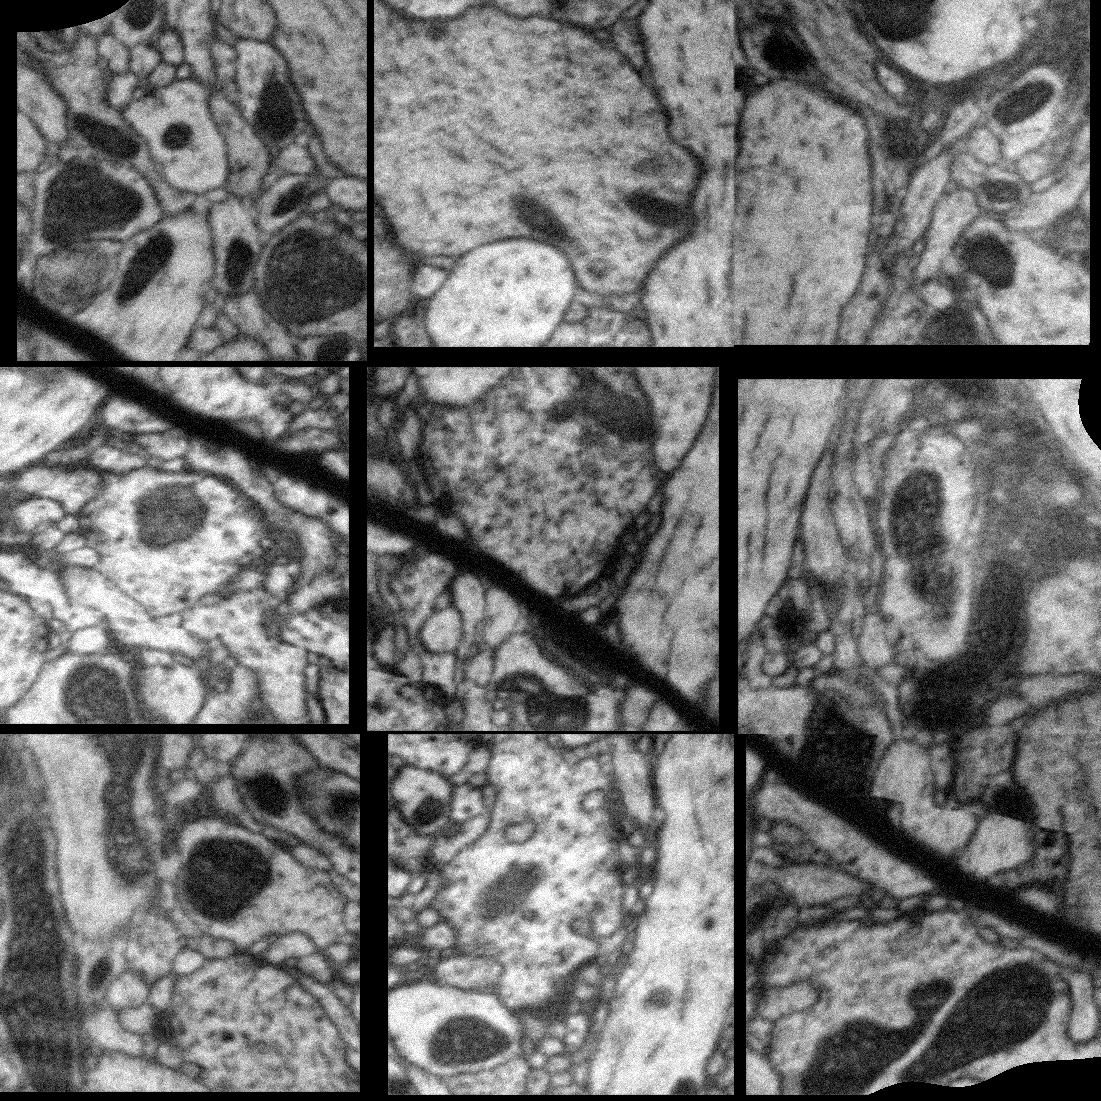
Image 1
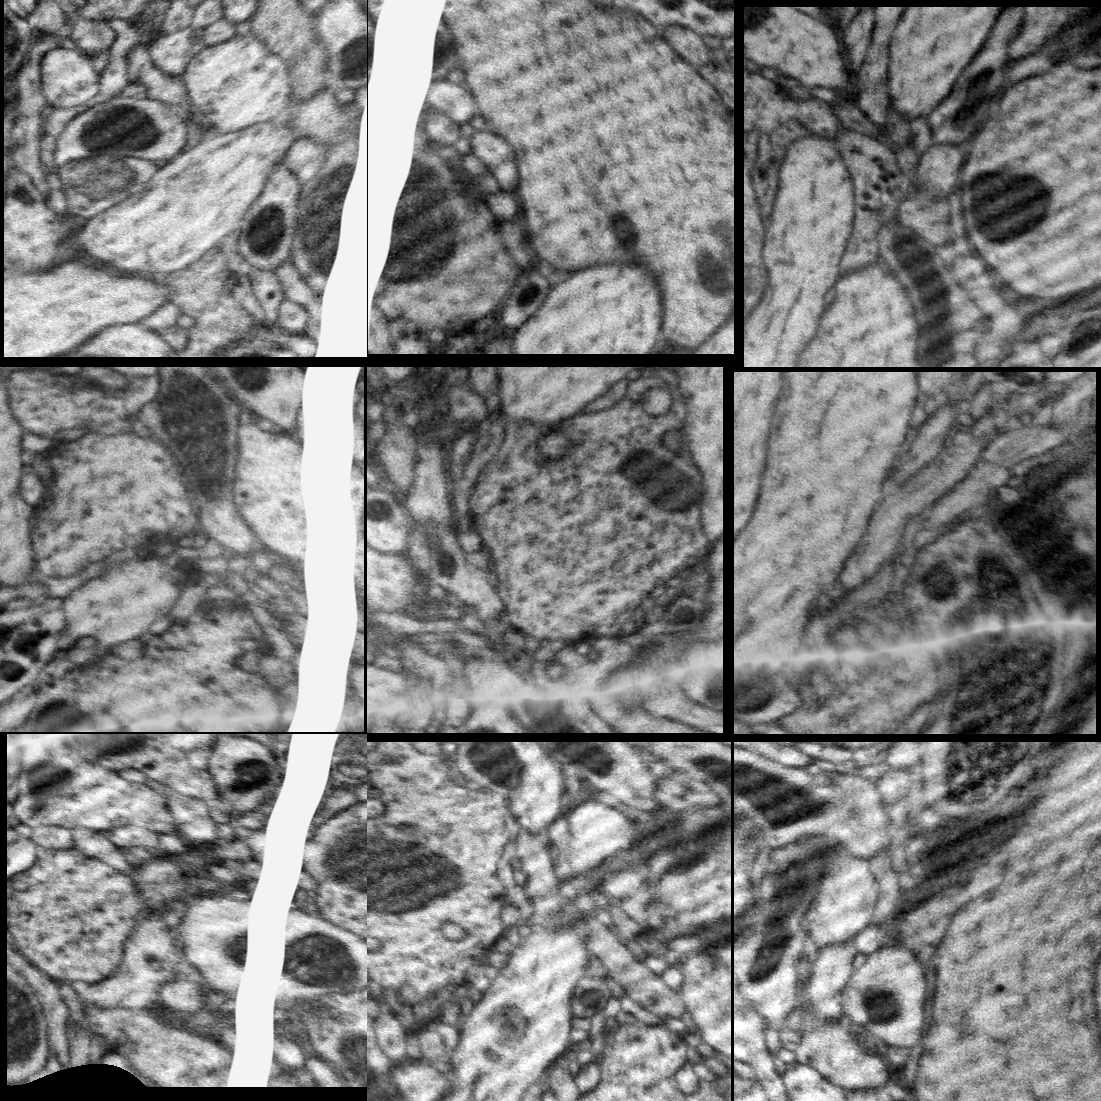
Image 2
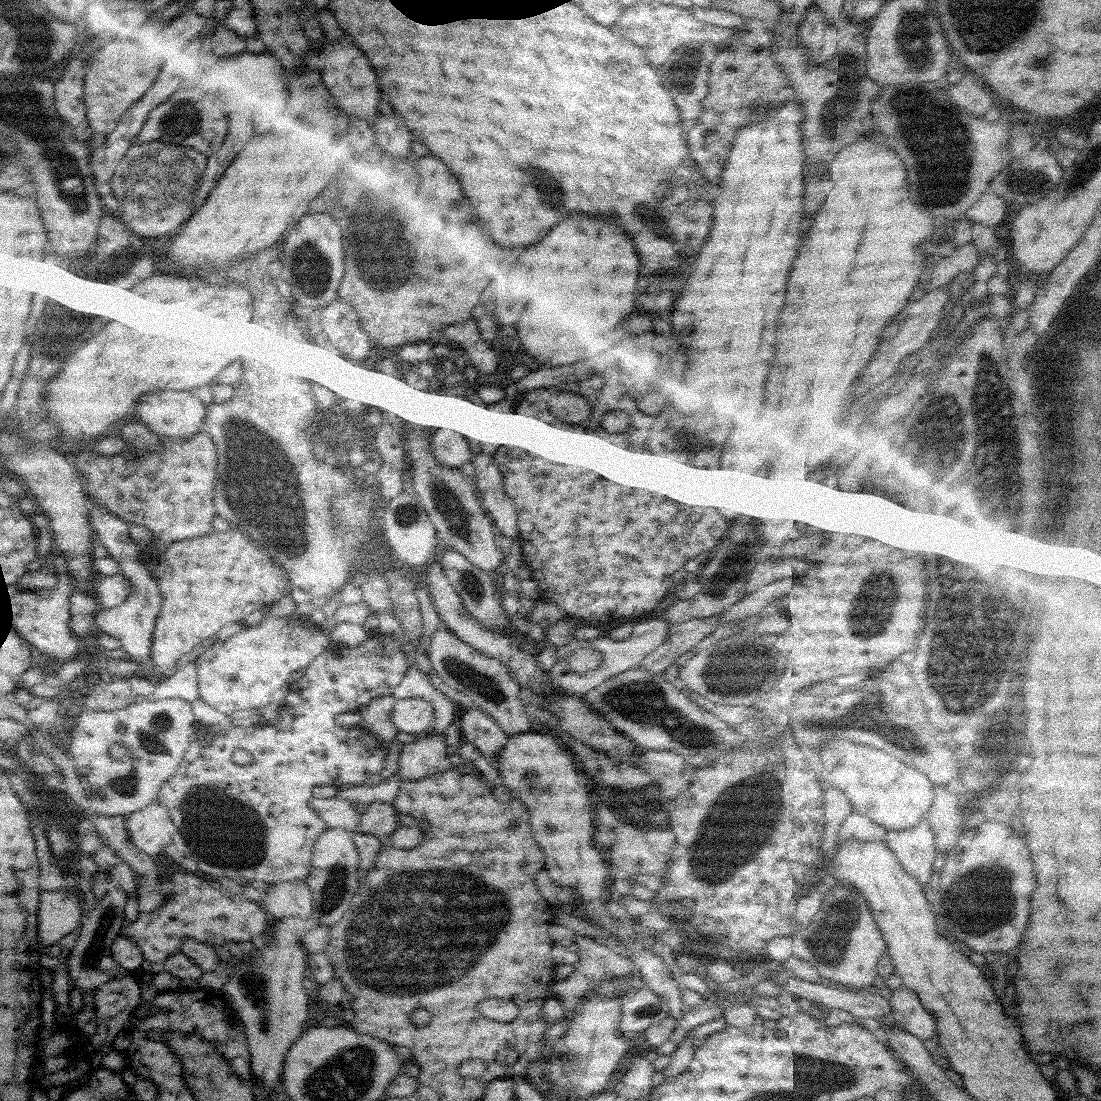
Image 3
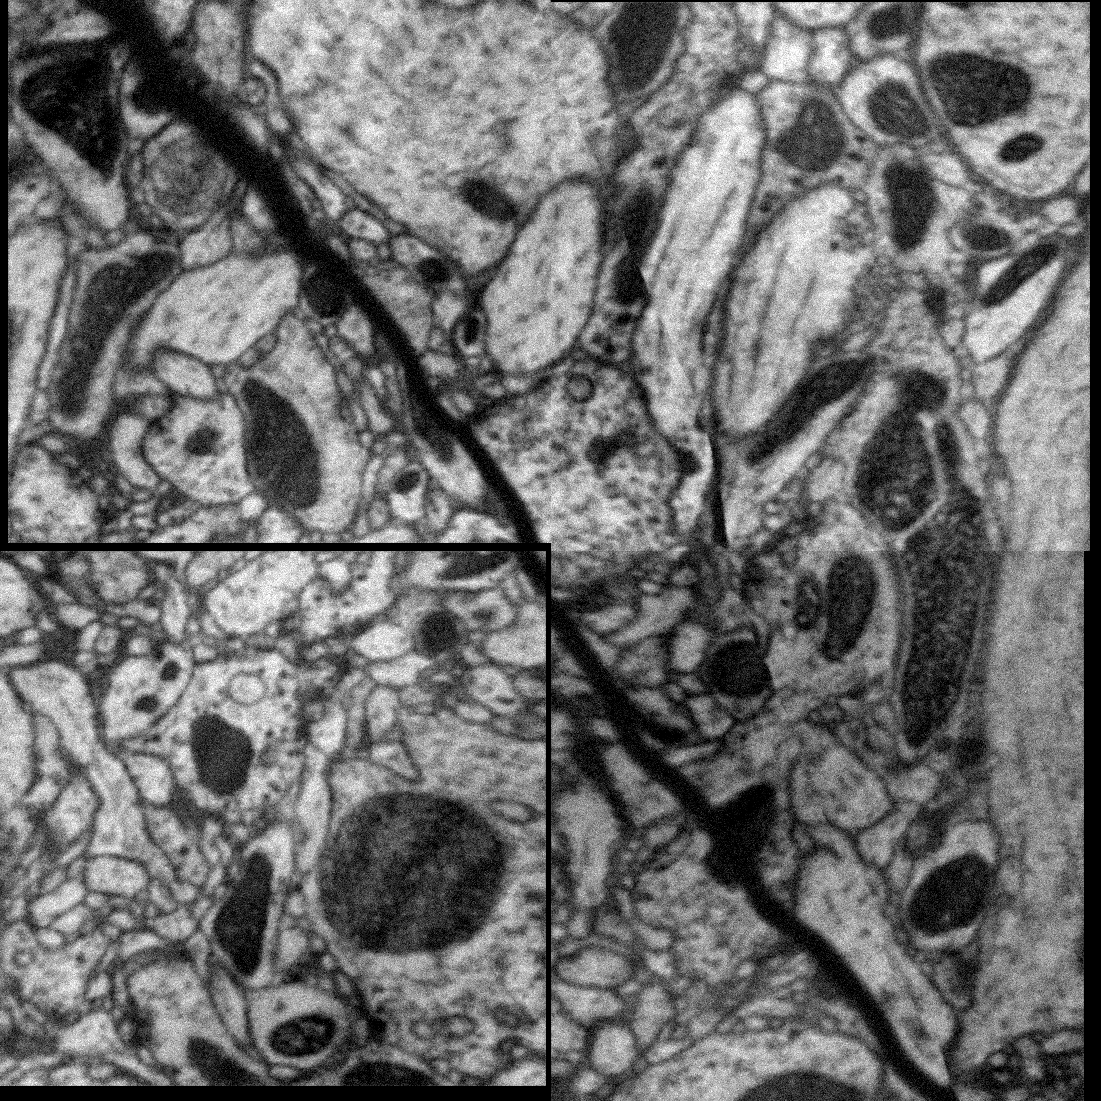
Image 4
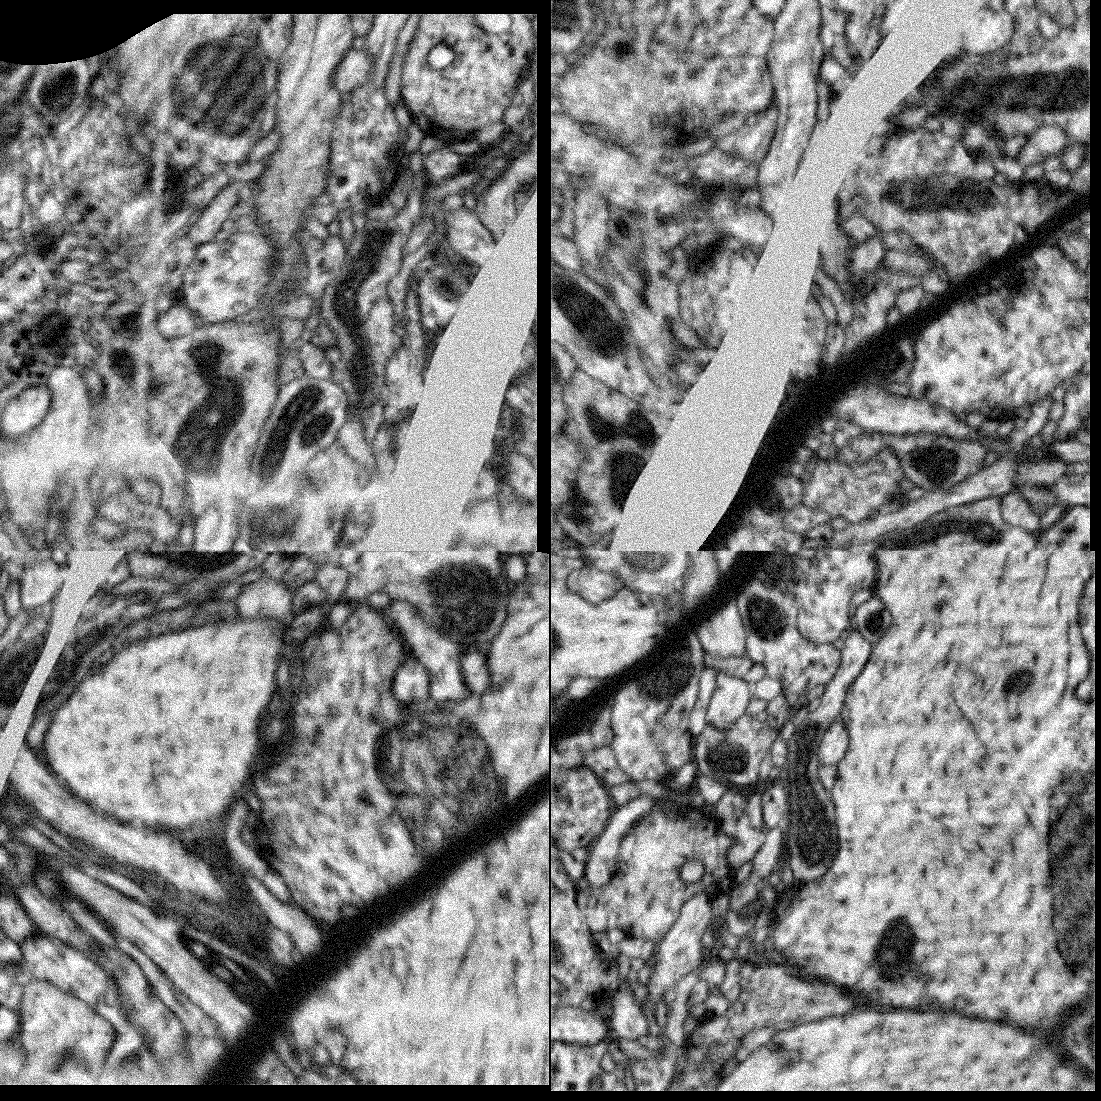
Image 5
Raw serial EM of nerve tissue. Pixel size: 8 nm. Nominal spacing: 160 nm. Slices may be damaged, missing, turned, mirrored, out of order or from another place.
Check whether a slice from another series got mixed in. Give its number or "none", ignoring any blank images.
5

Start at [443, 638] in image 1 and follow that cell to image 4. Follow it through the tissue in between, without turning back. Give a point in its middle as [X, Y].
[383, 641]

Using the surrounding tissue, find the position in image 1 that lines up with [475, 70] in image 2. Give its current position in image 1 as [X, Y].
[320, 134]

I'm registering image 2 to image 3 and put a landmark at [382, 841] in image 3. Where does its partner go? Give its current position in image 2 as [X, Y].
[356, 781]

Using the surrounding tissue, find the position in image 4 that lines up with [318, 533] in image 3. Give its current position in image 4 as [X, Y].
[332, 492]

